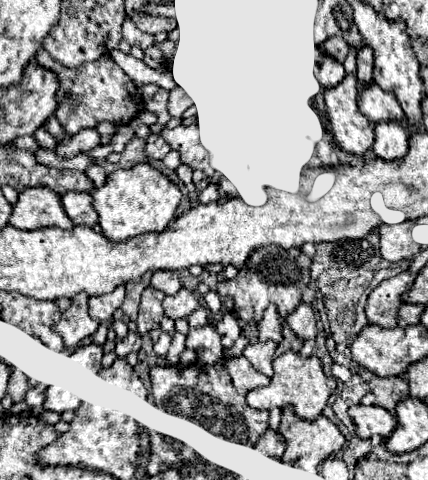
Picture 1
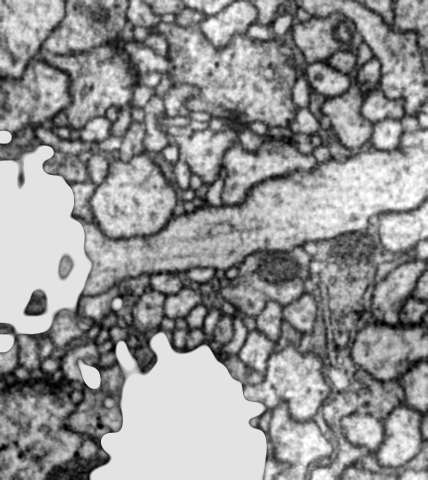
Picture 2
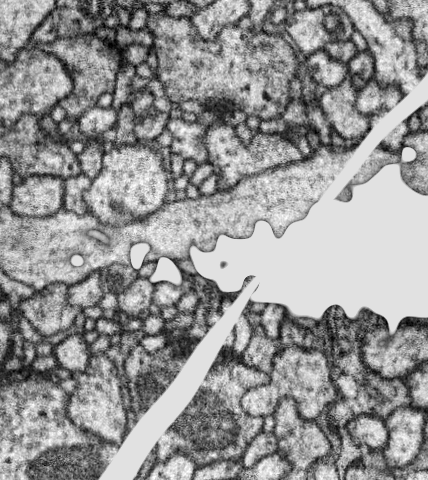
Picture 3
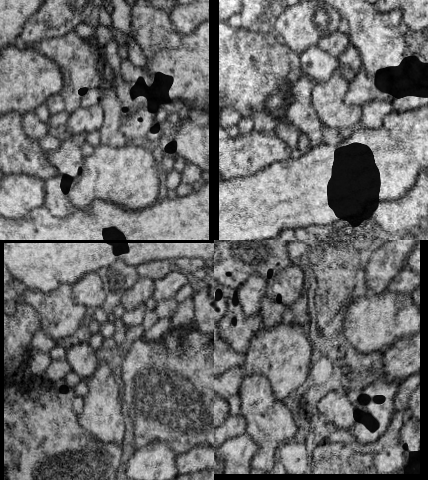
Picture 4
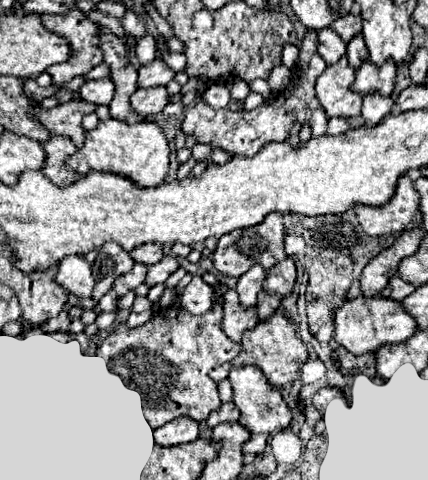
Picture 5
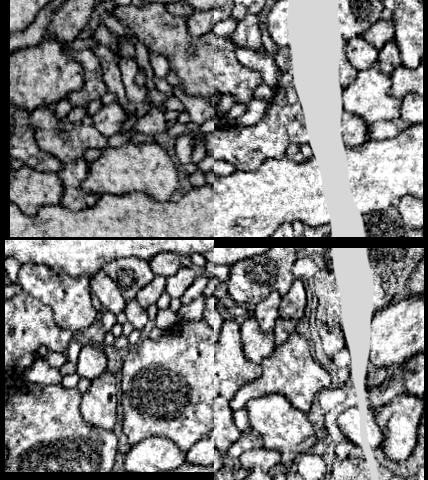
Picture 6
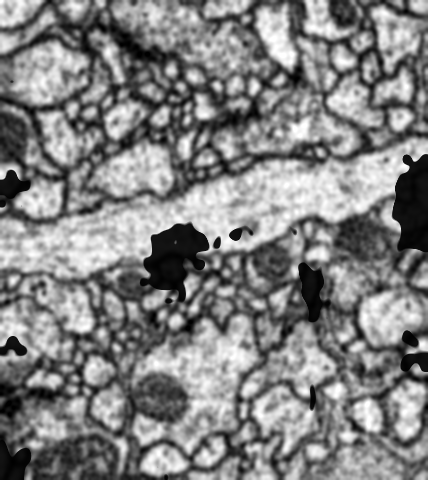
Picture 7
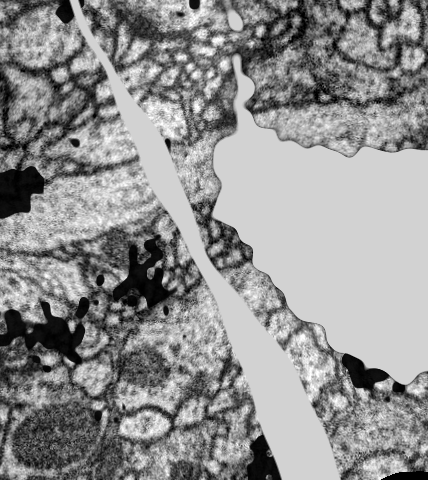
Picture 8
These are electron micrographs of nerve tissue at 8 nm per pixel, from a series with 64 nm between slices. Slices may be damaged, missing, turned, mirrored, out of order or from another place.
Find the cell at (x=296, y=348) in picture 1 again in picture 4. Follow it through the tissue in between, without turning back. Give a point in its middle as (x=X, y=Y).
(x=272, y=311)

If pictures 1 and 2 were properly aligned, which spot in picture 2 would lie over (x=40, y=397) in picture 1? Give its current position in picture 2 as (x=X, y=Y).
(x=52, y=367)

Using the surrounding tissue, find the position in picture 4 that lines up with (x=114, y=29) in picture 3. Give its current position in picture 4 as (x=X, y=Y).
(x=99, y=28)

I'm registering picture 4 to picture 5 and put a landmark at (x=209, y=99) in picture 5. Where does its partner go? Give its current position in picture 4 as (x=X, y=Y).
(x=191, y=118)

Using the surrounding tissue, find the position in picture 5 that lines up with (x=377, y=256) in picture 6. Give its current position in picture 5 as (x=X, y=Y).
(x=336, y=242)

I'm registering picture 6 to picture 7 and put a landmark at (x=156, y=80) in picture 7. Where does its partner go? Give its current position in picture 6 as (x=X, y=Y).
(x=147, y=84)

